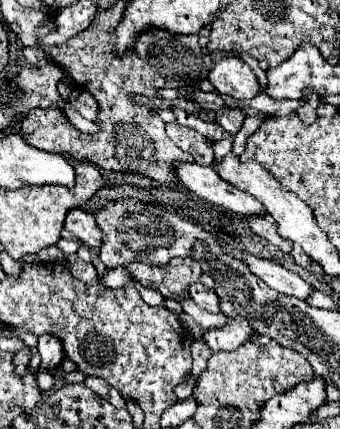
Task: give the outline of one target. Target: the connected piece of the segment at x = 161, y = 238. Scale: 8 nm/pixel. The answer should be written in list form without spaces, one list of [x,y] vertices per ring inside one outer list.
[[[157,208],[141,218],[129,218],[117,226],[115,240],[109,242],[109,228],[101,228],[103,242],[99,246],[99,258],[107,268],[127,266],[131,262],[147,262],[153,266],[163,266],[175,256],[191,254],[195,240],[205,240],[205,230],[193,222],[177,220],[177,212],[169,208]]]

